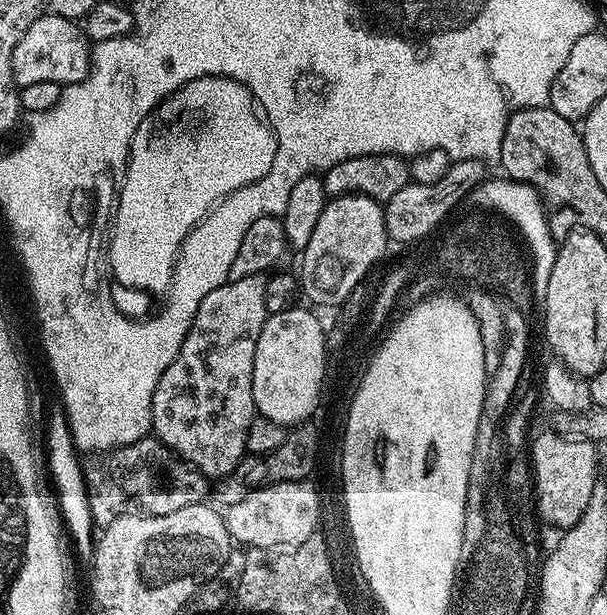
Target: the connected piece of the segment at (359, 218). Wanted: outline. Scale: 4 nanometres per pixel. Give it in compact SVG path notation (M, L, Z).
M348 193L342 197L329 197L323 207L323 215L315 222L315 232L307 239L307 247L300 250L301 293L309 292L314 306L341 305L357 289L357 284L373 269L373 264L385 253L385 245L390 244L385 226L385 211L382 202L371 199L362 193Z

